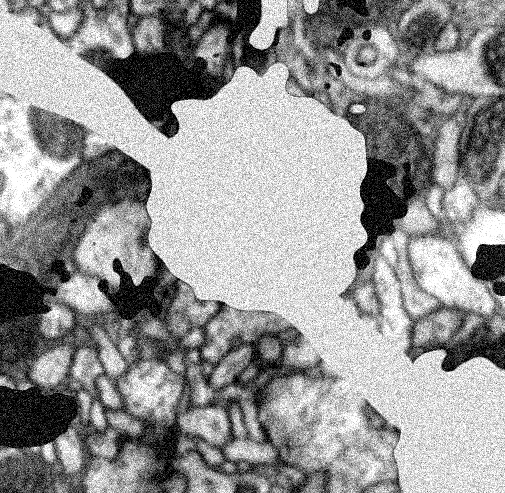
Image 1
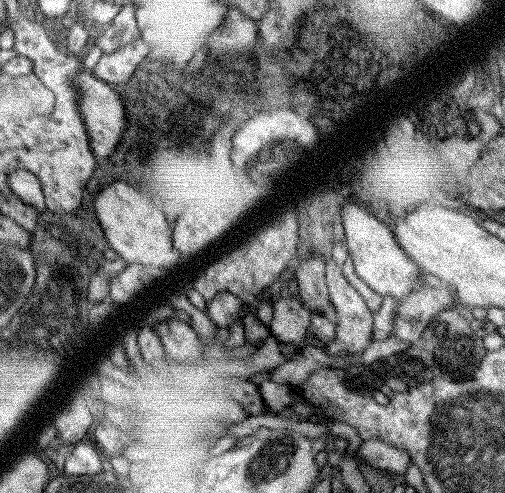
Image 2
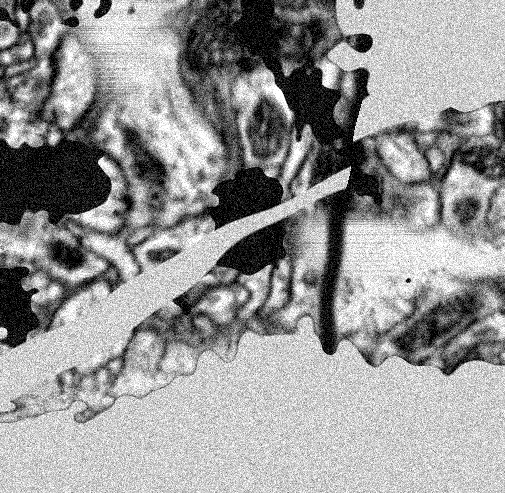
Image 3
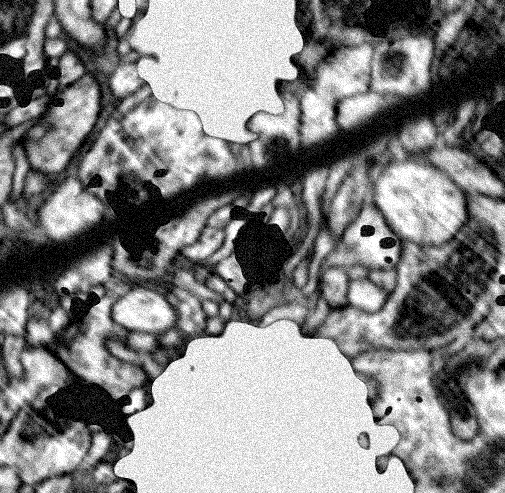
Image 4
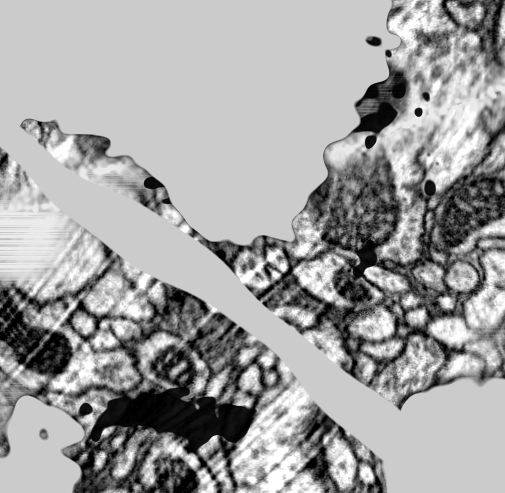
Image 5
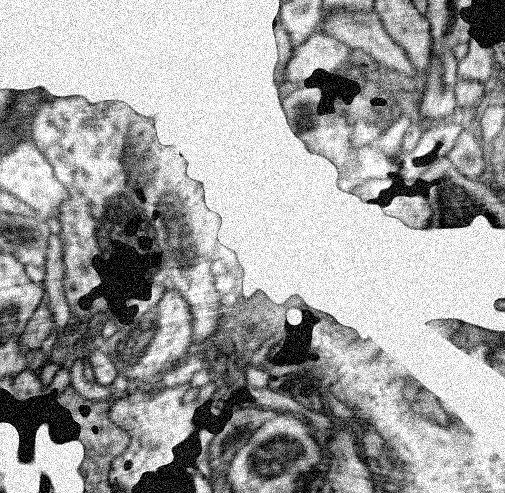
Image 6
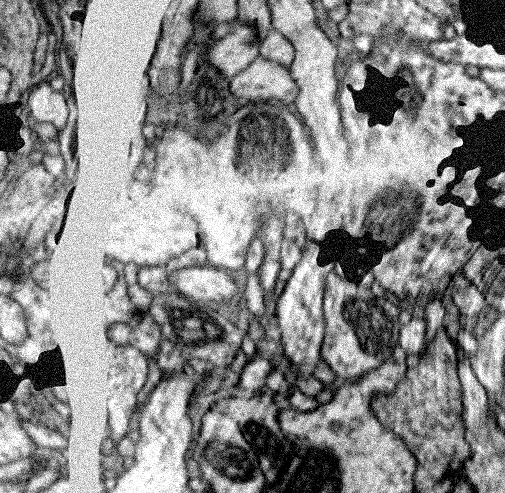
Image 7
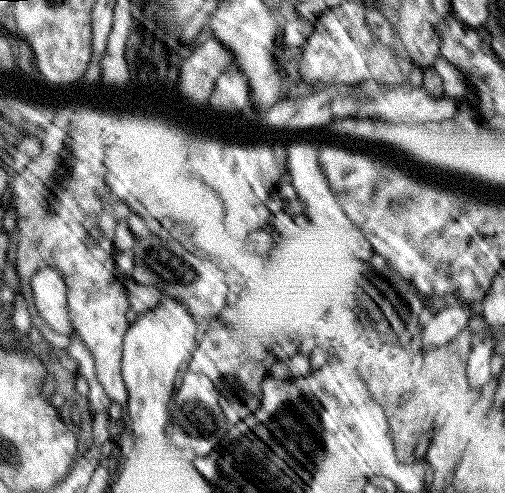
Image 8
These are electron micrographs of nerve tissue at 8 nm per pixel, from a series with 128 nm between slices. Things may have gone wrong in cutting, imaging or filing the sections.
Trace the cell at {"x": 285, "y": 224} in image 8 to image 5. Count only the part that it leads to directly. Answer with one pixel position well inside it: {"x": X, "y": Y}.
{"x": 275, "y": 257}

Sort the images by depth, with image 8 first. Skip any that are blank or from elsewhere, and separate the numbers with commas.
8, 7, 6, 5, 4, 3, 2, 1

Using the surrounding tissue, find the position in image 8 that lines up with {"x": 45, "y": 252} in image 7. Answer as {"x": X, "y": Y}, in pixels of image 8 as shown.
{"x": 90, "y": 215}

